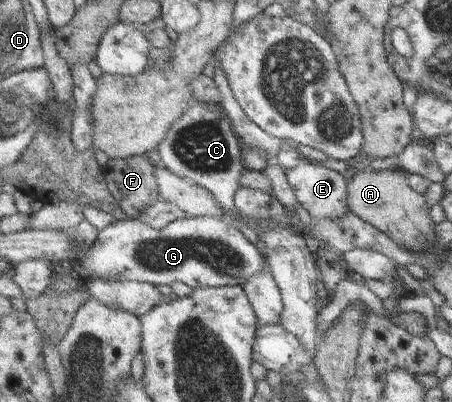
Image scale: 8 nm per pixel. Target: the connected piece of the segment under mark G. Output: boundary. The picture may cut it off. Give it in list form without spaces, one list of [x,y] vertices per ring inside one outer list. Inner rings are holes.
[[[188,217],[176,221],[164,228],[154,228],[141,220],[118,220],[110,227],[98,232],[98,237],[92,243],[92,251],[88,257],[77,266],[85,281],[92,279],[120,279],[130,282],[155,284],[160,287],[182,282],[193,291],[205,288],[224,288],[227,286],[243,286],[249,279],[263,270],[266,257],[259,250],[244,239],[238,226],[226,224],[217,218]]]

